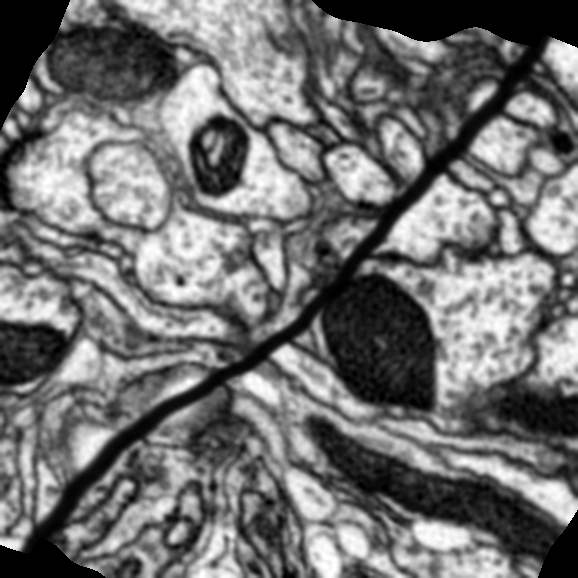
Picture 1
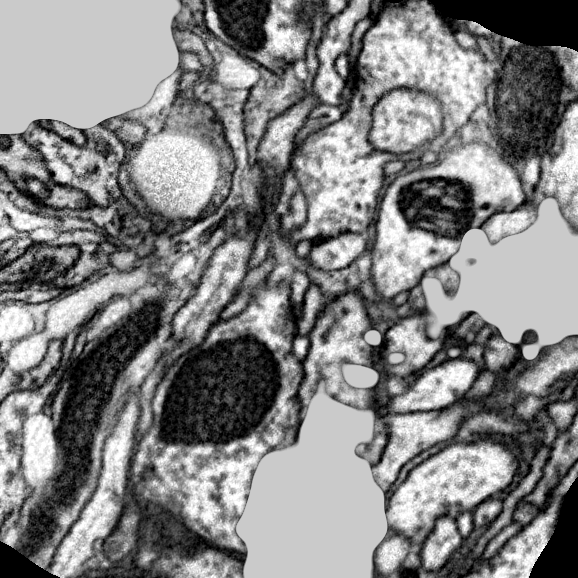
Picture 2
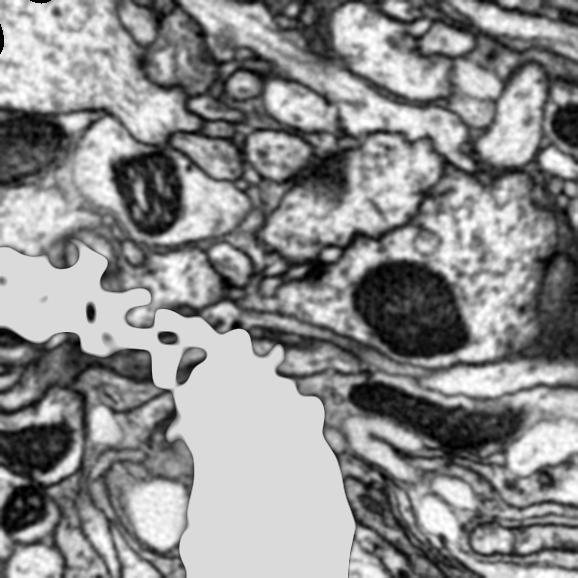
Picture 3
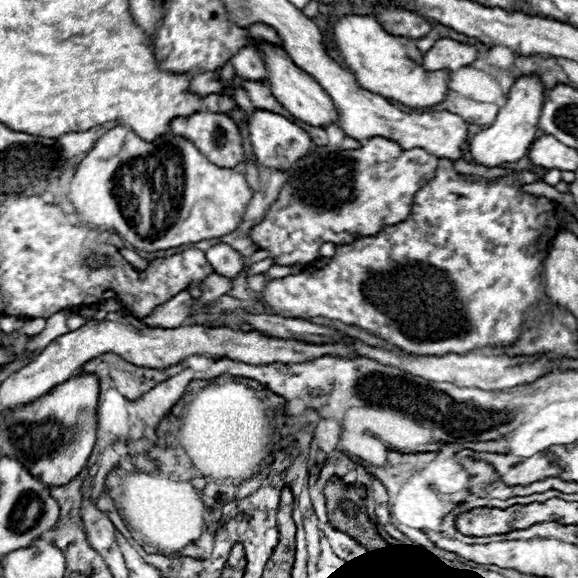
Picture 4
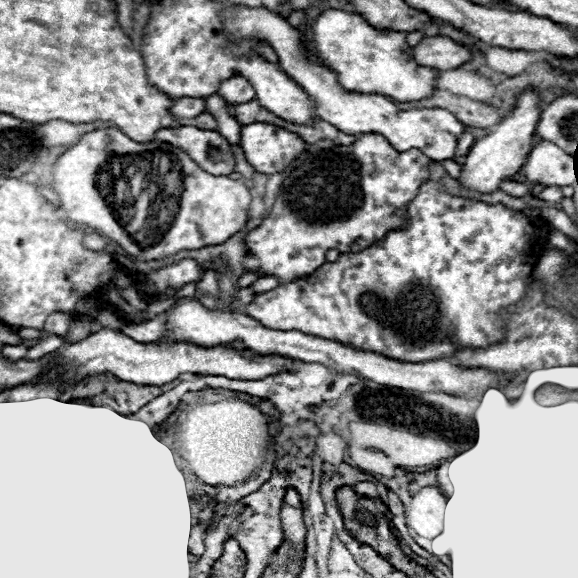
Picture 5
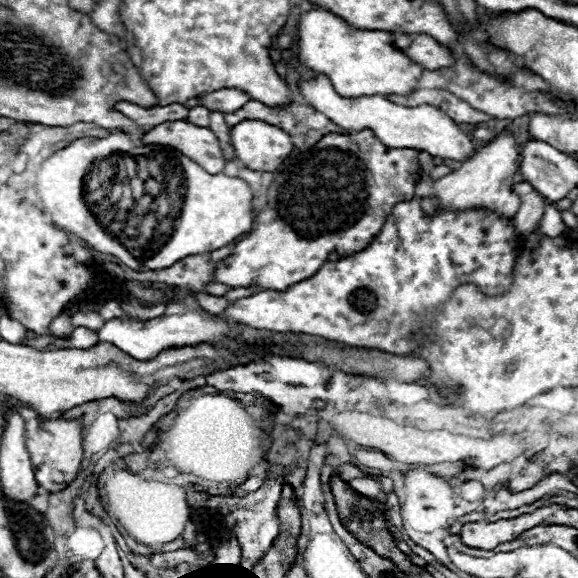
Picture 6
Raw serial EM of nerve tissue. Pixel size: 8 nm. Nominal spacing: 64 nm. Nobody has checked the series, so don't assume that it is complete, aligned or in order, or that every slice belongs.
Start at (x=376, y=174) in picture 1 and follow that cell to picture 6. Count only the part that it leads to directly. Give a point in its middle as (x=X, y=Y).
(x=262, y=147)

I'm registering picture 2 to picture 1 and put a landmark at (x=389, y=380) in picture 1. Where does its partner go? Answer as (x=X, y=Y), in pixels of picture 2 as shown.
(x=190, y=399)

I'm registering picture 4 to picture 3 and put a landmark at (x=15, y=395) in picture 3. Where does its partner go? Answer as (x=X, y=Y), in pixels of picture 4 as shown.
(x=36, y=375)

